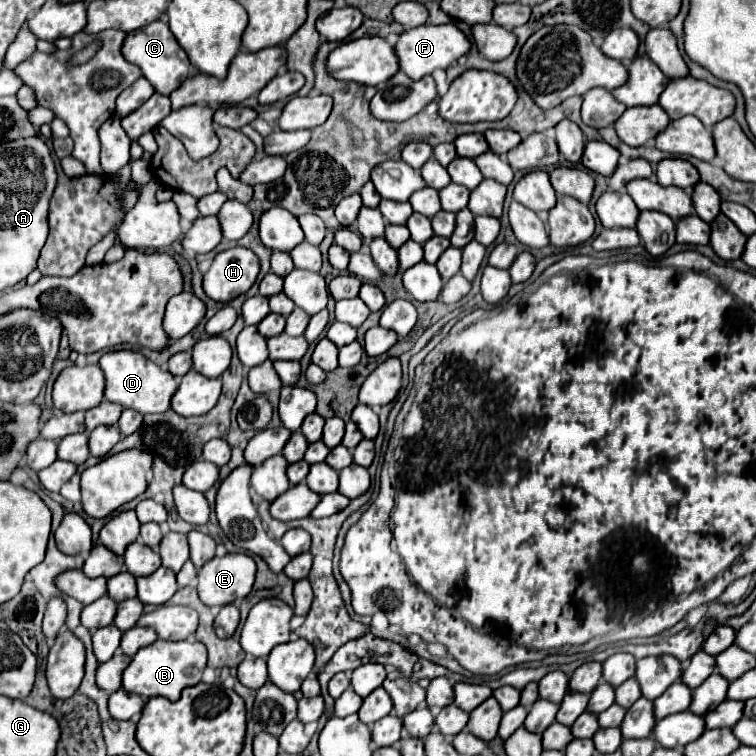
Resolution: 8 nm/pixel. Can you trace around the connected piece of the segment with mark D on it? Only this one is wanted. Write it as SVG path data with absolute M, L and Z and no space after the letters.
M133 350L107 352L103 354L99 366L107 378L105 398L109 402L115 402L123 408L131 408L139 414L161 414L169 410L171 396L177 392L177 380L169 372L161 370L157 364L147 360L143 354Z

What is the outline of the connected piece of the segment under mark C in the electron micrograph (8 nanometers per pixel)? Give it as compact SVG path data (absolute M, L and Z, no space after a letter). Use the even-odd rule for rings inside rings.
M155 20L141 30L129 32L129 36L125 38L125 44L123 44L123 56L141 68L143 76L149 80L149 84L155 88L155 92L171 94L189 78L191 62L189 62L187 54L183 52L183 48L179 46L179 42L175 40L169 26L161 20Z

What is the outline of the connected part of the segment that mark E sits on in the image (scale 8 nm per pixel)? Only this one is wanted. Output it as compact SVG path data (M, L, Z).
M247 554L215 556L199 570L199 598L205 606L225 606L243 600L255 582L255 560Z

